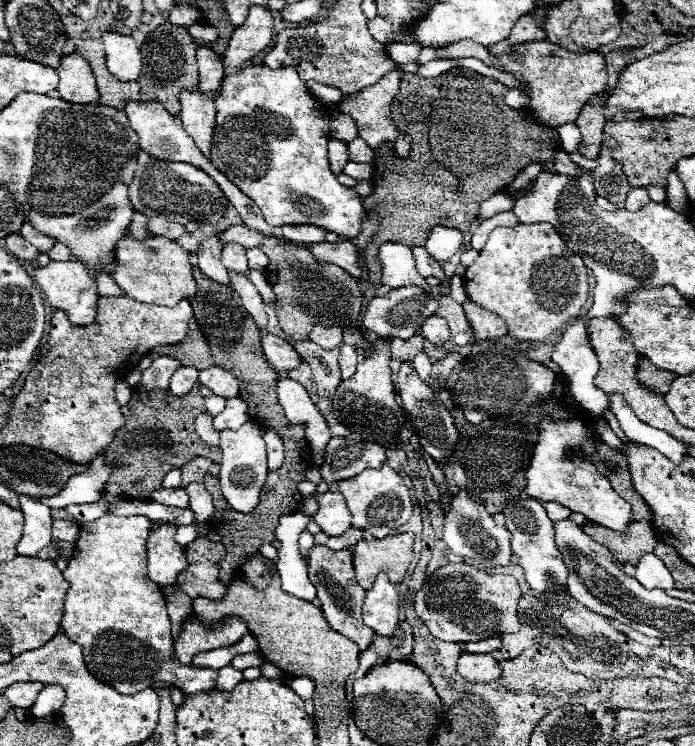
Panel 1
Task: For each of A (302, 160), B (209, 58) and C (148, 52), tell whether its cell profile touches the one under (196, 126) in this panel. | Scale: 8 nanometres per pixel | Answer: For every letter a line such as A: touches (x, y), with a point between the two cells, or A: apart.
A: touches (215, 124)
B: touches (205, 92)
C: touches (179, 99)

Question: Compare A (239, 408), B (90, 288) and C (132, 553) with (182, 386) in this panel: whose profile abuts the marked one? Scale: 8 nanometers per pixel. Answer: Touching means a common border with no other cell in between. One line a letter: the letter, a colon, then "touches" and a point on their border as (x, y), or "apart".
A: apart
B: apart
C: apart

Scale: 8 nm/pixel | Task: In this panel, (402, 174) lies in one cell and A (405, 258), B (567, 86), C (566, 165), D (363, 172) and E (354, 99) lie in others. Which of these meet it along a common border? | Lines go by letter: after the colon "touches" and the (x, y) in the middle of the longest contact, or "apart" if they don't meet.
A: touches (395, 242)
B: touches (540, 122)
C: touches (554, 157)
D: touches (373, 171)
E: touches (397, 127)

